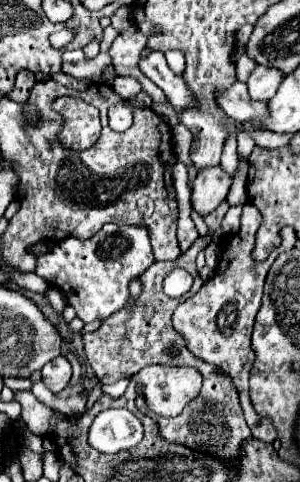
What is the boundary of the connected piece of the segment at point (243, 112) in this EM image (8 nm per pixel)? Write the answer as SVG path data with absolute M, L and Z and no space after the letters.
M234 82L230 88L218 92L216 104L228 118L236 120L236 124L242 124L244 120L252 120L252 116L260 116L260 108L264 108L266 102L248 100L244 82Z

